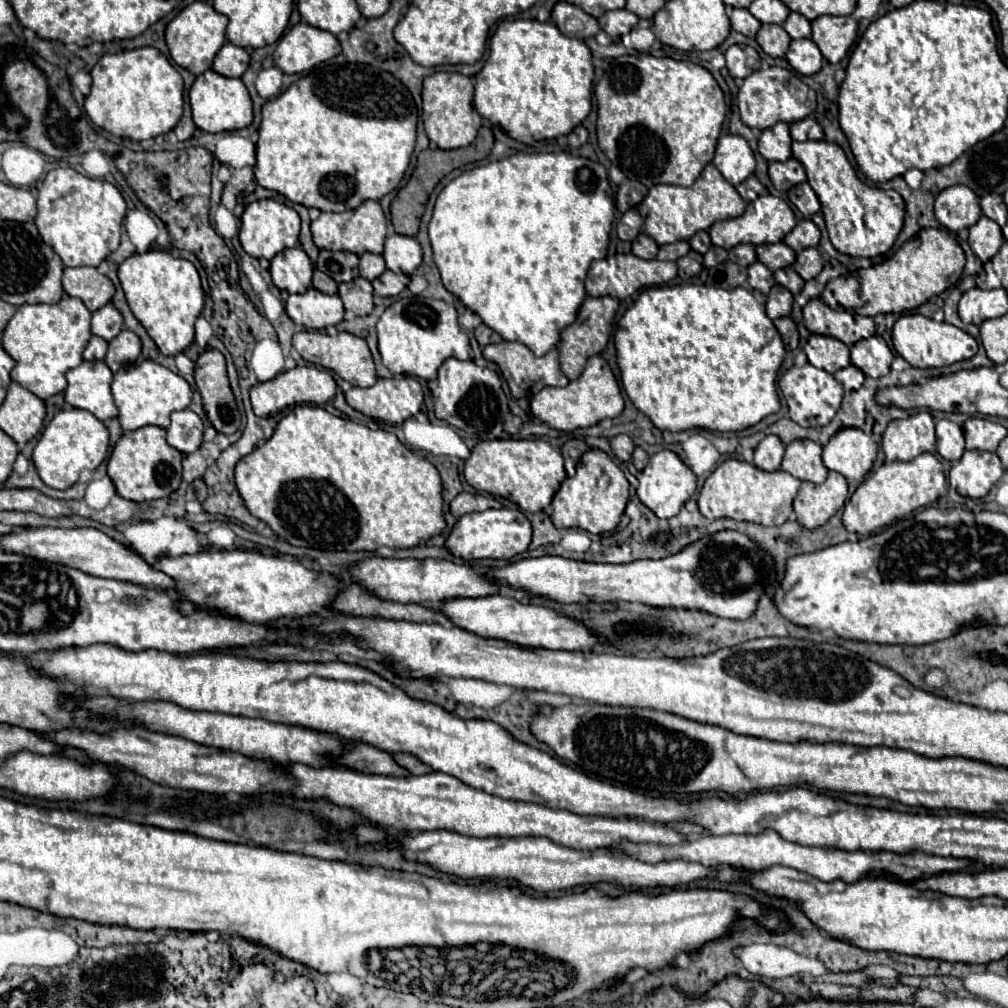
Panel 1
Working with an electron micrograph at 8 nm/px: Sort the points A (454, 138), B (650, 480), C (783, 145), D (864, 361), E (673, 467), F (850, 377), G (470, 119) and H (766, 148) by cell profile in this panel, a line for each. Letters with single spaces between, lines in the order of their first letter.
A G
B E
C H
D
F

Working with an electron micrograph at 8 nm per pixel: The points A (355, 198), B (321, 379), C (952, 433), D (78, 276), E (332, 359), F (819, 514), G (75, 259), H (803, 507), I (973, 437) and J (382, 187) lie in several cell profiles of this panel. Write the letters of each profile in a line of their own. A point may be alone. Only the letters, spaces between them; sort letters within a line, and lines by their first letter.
A J
B
C
D
E
F H
G
I

